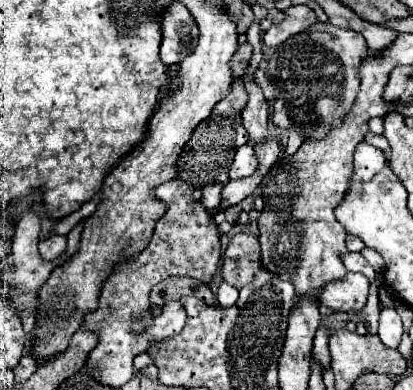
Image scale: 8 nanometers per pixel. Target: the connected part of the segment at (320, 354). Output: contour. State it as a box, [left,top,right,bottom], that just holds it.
[313,329,331,369]

